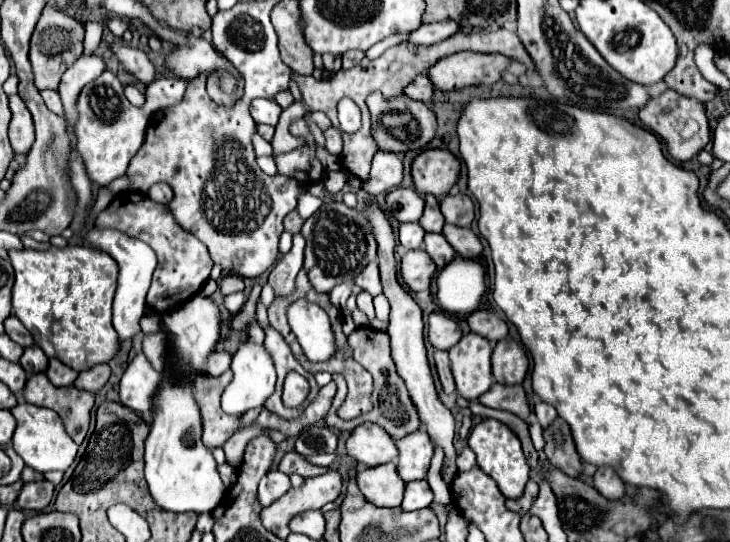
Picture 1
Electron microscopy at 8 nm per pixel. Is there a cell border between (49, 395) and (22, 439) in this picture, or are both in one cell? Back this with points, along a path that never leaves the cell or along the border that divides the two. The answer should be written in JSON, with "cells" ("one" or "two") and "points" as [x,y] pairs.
{"cells":"two","points":[[25,402],[54,410],[63,421],[67,434],[78,445]]}

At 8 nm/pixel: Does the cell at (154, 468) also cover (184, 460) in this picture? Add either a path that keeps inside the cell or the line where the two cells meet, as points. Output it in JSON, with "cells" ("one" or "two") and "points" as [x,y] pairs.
{"cells":"one","points":[[153,469],[156,479]]}

